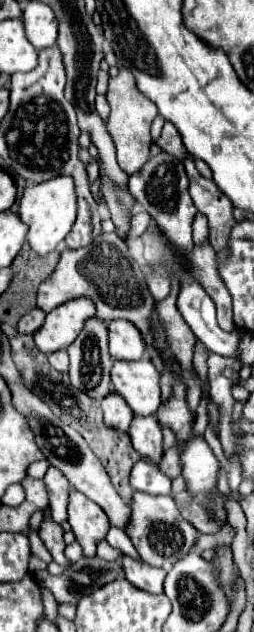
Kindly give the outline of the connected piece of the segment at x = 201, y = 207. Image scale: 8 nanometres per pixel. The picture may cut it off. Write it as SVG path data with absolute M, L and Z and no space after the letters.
M185 158L185 170L189 176L189 192L199 212L203 212L209 220L209 242L215 248L215 252L225 252L227 238L231 232L231 226L235 224L235 218L231 214L233 204L225 194L217 188L217 184L209 178L203 178L193 158Z

